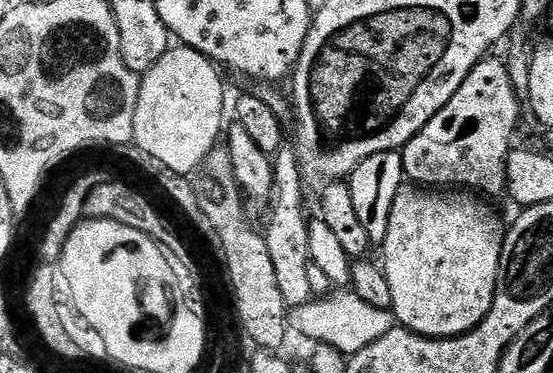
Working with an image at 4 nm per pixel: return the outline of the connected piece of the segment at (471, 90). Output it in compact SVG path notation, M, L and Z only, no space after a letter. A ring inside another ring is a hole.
M485 58L466 76L447 104L402 147L407 181L425 188L467 188L484 196L503 195L508 185L508 156L514 149L512 137L520 122L520 107L522 110L522 101L516 95L505 63Z

